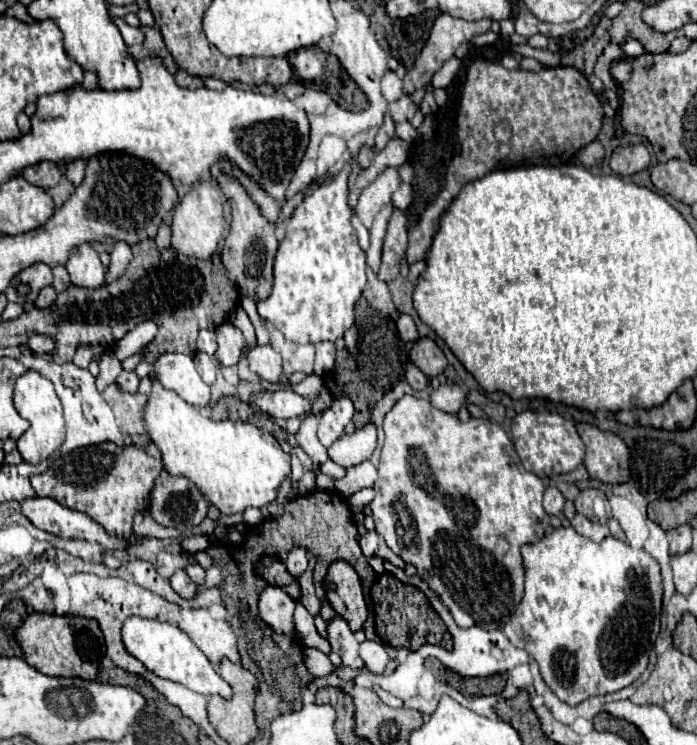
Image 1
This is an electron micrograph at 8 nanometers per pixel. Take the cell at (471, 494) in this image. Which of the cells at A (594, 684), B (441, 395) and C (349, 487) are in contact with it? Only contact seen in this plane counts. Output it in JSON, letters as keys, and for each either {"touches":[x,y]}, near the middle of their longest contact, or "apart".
{"A":{"touches":[524,572]},"B":{"touches":[441,410]},"C":{"touches":[377,477]}}

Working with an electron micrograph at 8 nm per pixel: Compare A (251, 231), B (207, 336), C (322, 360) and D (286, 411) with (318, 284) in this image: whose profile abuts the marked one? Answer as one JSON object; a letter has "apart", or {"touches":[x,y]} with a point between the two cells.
{"A":{"touches":[272,273]},"B":"apart","C":{"touches":[325,340]},"D":"apart"}

